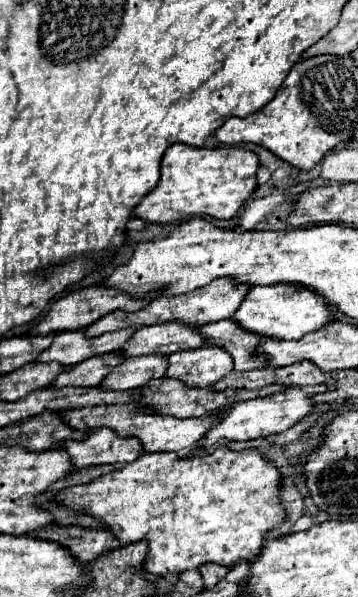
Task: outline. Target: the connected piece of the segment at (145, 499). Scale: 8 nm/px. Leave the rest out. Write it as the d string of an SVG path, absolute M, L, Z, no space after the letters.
M218 448L202 458L178 458L174 454L170 456L170 452L142 452L132 464L124 464L120 470L112 470L90 484L62 490L54 500L74 512L88 514L104 522L122 544L146 540L148 552L142 568L150 574L162 576L166 572L180 574L184 570L196 570L208 562L234 566L238 560L254 560L264 544L264 534L286 520L278 502L278 482L278 470L256 450L232 452L228 448Z

